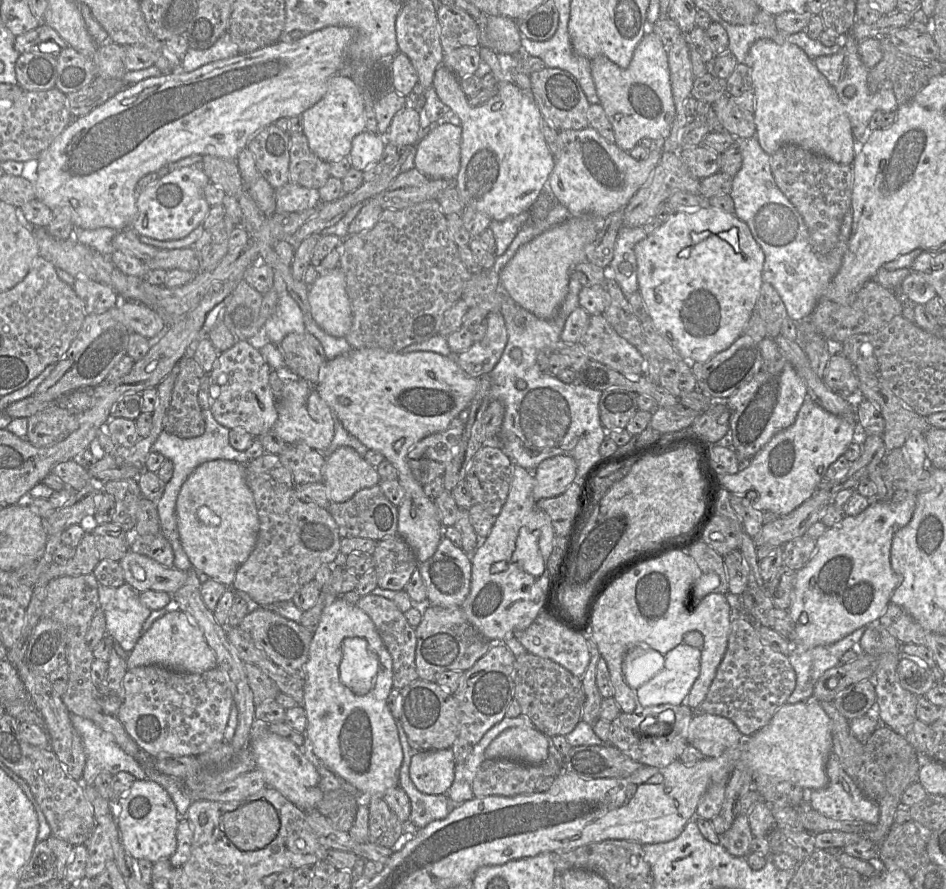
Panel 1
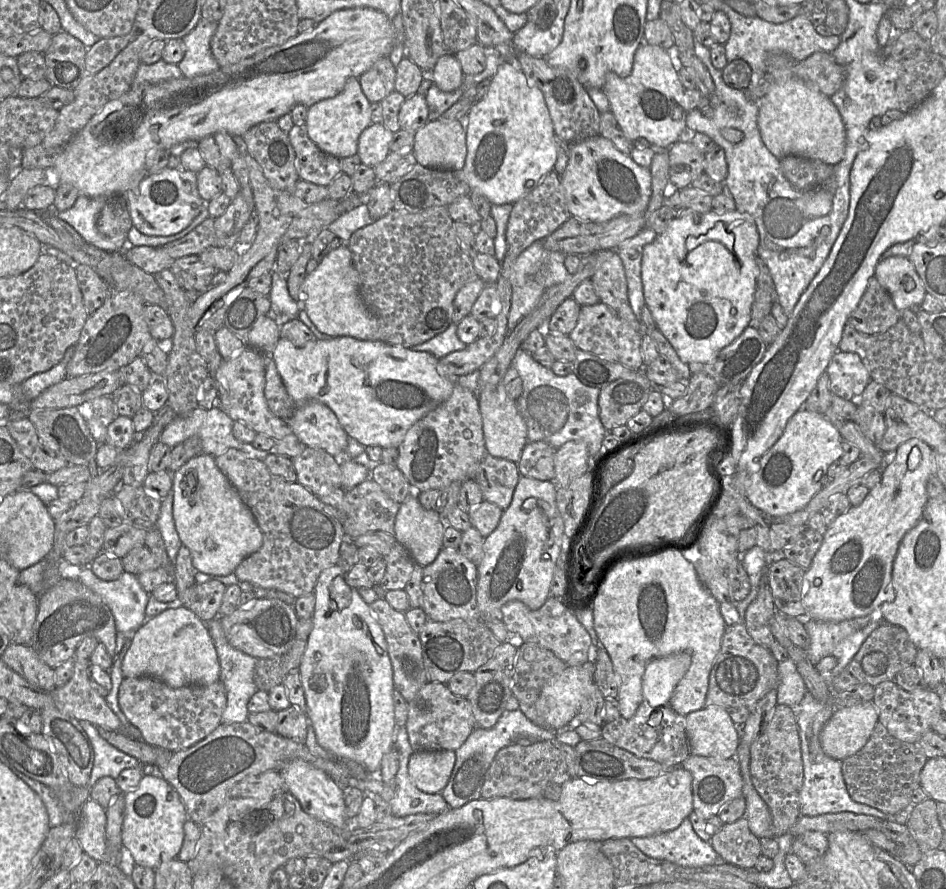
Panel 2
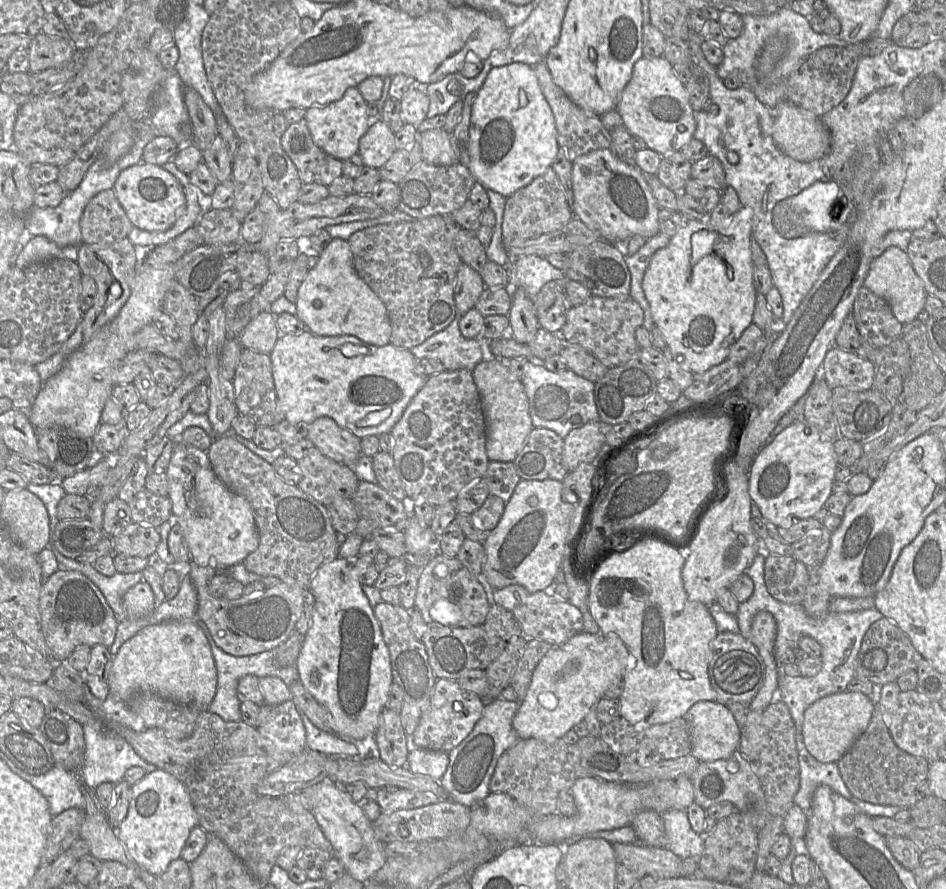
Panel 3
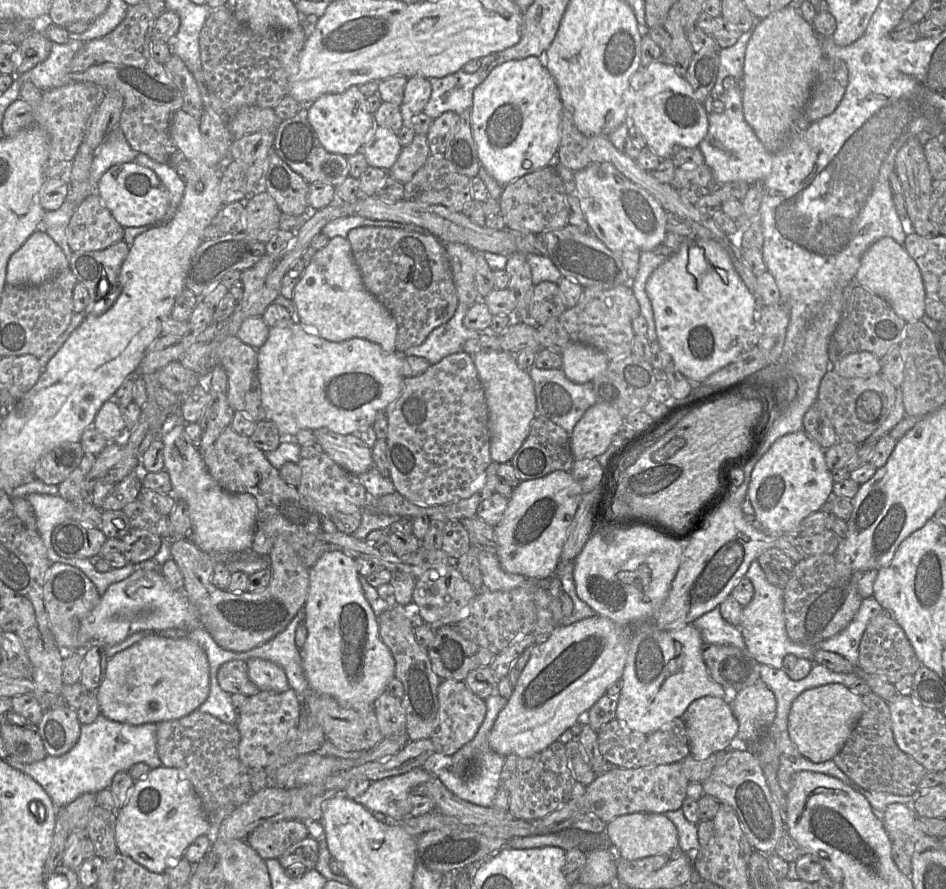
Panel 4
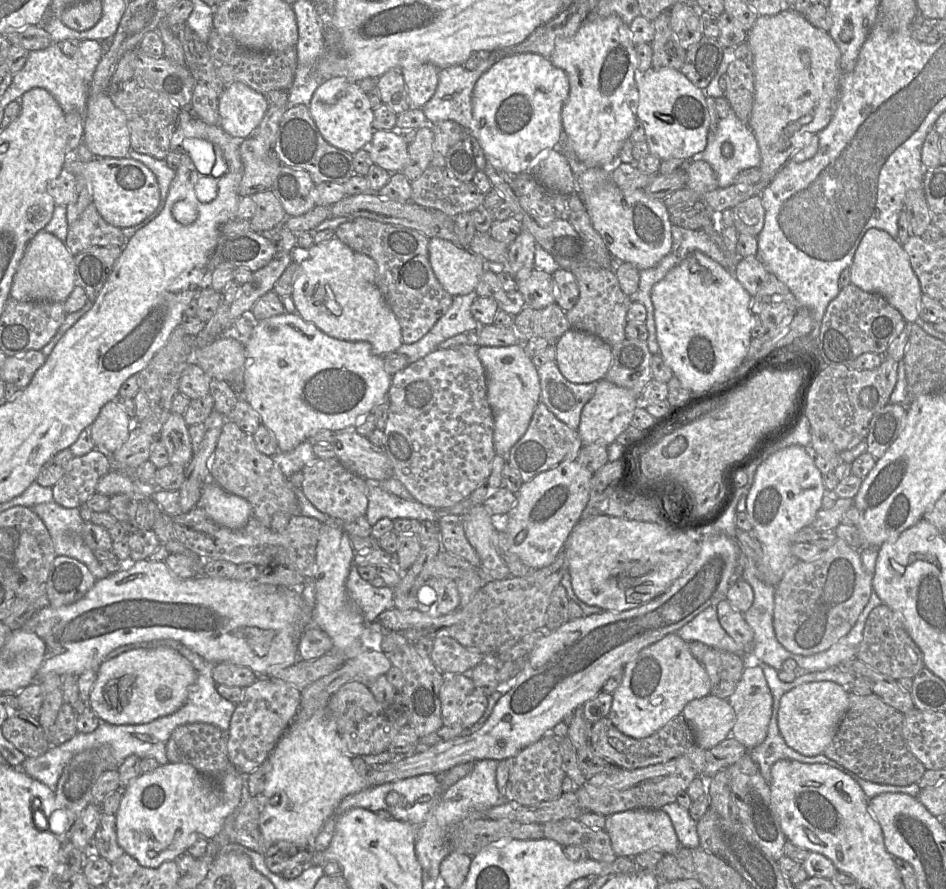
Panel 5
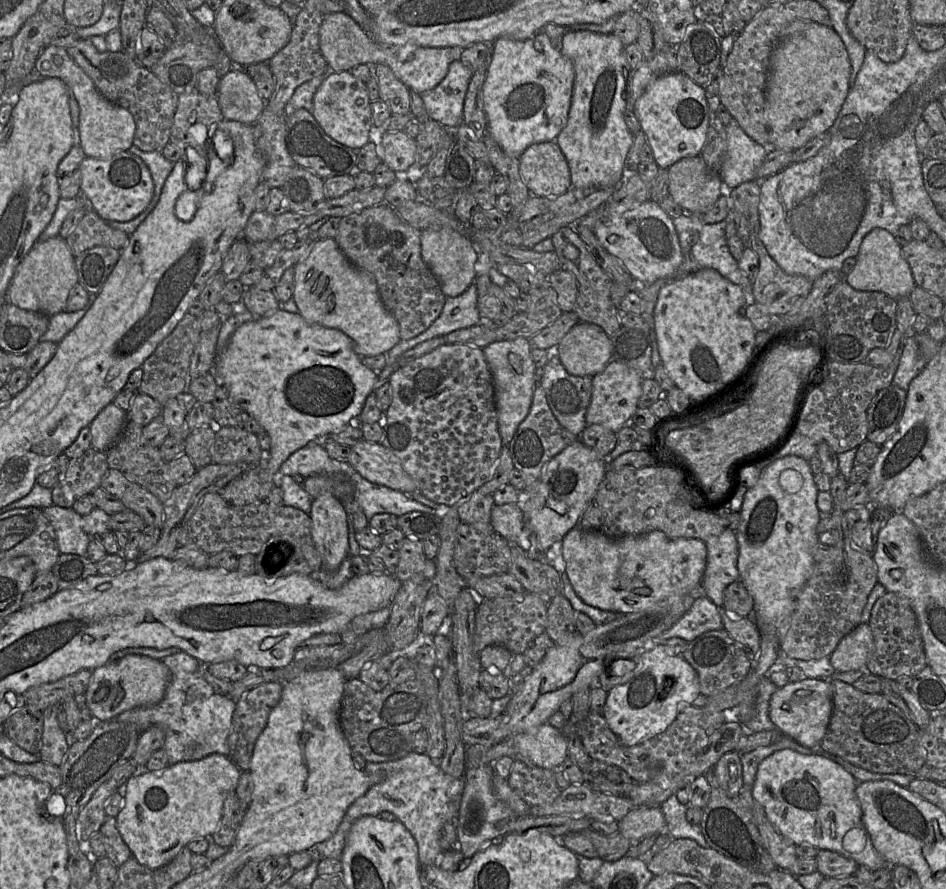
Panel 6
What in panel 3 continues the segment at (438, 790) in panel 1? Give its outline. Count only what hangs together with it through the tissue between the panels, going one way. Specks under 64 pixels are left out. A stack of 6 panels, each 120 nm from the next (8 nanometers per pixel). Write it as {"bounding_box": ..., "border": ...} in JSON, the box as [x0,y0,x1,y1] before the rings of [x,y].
{"bounding_box":[406,748,449,781],"border":[[[413,748],[408,756],[406,767],[414,774],[429,776],[439,781],[447,770],[449,755],[446,752],[435,752]]]}

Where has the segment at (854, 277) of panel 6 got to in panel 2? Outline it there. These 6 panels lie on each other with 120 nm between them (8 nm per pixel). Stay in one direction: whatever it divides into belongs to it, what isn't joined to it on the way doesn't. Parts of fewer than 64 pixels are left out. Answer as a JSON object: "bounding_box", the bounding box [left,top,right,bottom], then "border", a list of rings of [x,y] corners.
{"bounding_box":[874,256,926,312],"border":[[[892,256],[881,260],[874,277],[889,293],[899,312],[907,308],[920,308],[926,290],[908,257]]]}

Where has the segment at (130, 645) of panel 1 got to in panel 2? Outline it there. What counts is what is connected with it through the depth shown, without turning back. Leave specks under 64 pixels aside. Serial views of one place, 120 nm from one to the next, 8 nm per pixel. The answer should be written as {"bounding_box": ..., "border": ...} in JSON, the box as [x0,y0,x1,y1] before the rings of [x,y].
{"bounding_box":[68,566,150,633],"border":[[[69,566],[68,571],[68,578],[81,581],[108,605],[117,632],[127,633],[143,625],[150,594],[144,591],[136,575],[124,571],[118,579],[104,581],[89,566]]]}

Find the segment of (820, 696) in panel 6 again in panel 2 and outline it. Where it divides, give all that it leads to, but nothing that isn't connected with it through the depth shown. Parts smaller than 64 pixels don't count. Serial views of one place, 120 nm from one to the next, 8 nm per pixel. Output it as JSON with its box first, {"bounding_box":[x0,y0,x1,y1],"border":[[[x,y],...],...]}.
{"bounding_box":[820,702,878,761],"border":[[[872,702],[837,706],[820,733],[824,753],[840,761],[854,755],[867,743],[878,720]]]}

